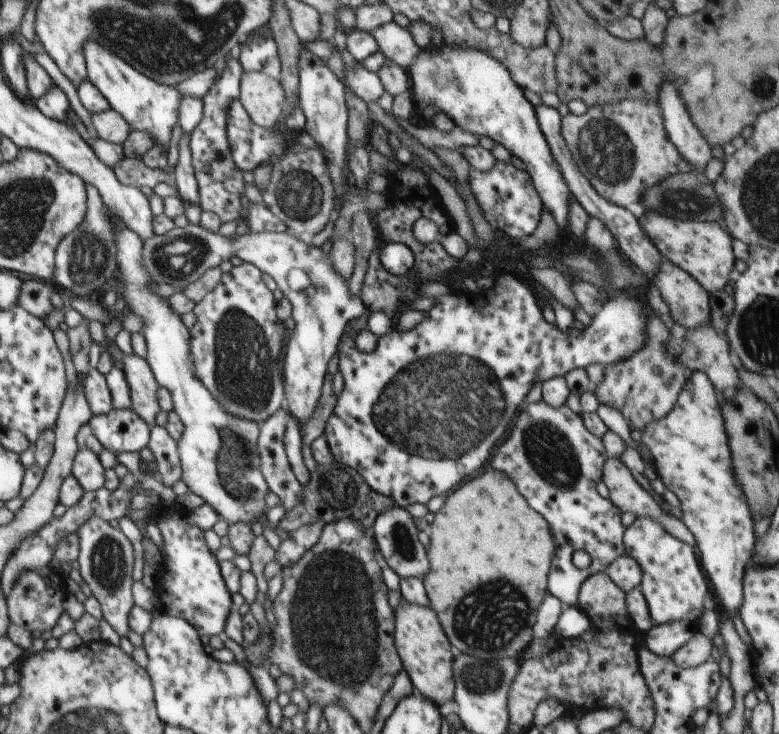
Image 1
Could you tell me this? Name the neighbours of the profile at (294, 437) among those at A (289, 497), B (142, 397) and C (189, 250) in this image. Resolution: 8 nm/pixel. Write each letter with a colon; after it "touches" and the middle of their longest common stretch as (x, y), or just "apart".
A: touches (287, 456)
B: apart
C: touches (294, 419)

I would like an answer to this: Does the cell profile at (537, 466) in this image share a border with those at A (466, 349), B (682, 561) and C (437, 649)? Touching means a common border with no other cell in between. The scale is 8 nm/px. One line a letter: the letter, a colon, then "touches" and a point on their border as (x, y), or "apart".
A: touches (519, 410)
B: touches (623, 541)
C: apart

